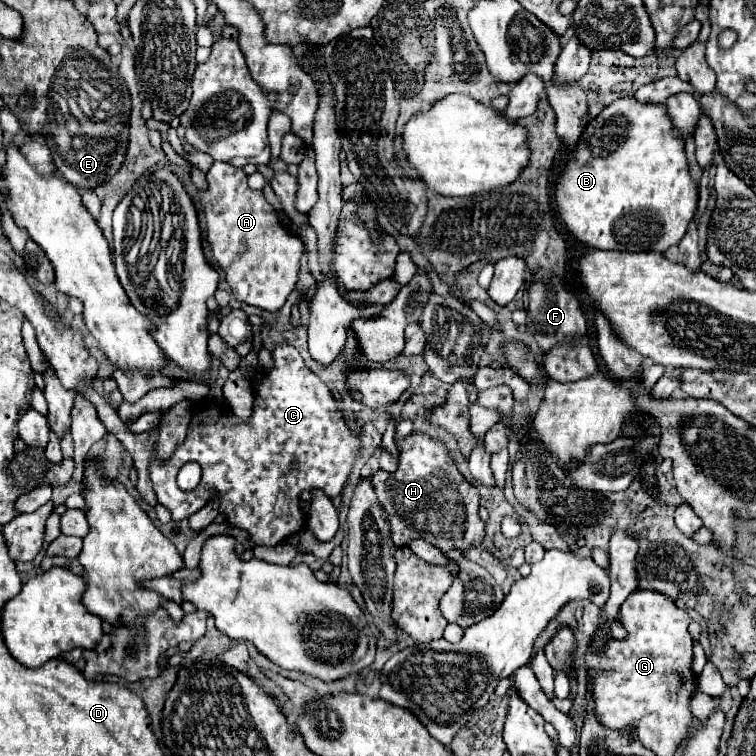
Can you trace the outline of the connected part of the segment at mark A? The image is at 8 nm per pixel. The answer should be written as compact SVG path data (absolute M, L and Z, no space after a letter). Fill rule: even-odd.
M214 161L206 179L208 191L202 191L202 203L208 223L208 241L212 243L214 257L224 271L232 295L264 311L278 311L298 281L300 257L304 253L300 237L284 229L262 191L248 187L244 169Z

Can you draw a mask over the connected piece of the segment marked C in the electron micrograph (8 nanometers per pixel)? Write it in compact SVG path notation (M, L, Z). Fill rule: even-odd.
M282 341L272 351L272 369L254 383L252 417L248 421L238 419L230 409L218 401L202 399L192 405L192 419L186 439L174 449L172 457L160 459L156 453L150 459L150 479L158 503L164 505L174 521L186 519L202 509L214 497L220 499L220 513L232 527L240 527L248 533L248 545L276 547L294 533L298 535L306 527L306 513L300 507L300 493L306 489L322 489L326 495L340 495L348 475L352 473L356 455L360 453L360 437L346 425L342 413L336 407L332 391L316 377L302 361L296 347ZM184 463L198 463L202 467L202 479L194 491L182 491L176 483L176 475Z

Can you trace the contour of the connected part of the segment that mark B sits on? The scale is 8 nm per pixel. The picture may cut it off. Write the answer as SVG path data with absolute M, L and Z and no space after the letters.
M622 97L610 103L584 129L574 157L556 183L556 205L568 231L588 247L616 251L658 251L678 245L698 207L696 181L690 175L684 141L670 125L666 105Z

